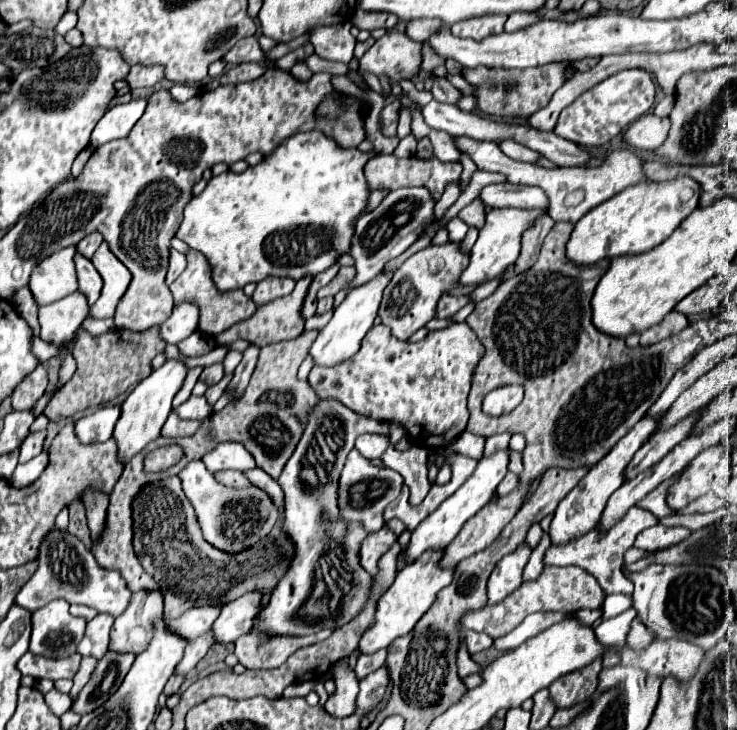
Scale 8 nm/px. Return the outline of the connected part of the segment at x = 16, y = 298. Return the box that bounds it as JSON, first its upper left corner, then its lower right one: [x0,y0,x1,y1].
[12,287,40,336]

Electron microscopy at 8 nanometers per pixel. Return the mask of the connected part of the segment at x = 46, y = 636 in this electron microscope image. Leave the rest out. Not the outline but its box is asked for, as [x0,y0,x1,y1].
[30,599,86,657]

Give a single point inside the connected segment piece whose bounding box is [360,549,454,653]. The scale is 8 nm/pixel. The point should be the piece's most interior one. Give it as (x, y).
(416, 586)

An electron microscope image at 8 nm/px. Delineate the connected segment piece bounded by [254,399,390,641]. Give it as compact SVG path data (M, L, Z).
M322 399L312 411L294 455L278 477L284 491L284 531L294 543L294 559L274 587L270 603L254 623L258 641L264 641L264 637L300 637L318 633L320 629L342 627L370 599L372 581L360 565L360 545L368 531L362 523L352 523L348 531L348 521L340 517L338 509L338 479L346 455L364 433L390 435L390 425L358 417L358 413L344 409L342 403Z

